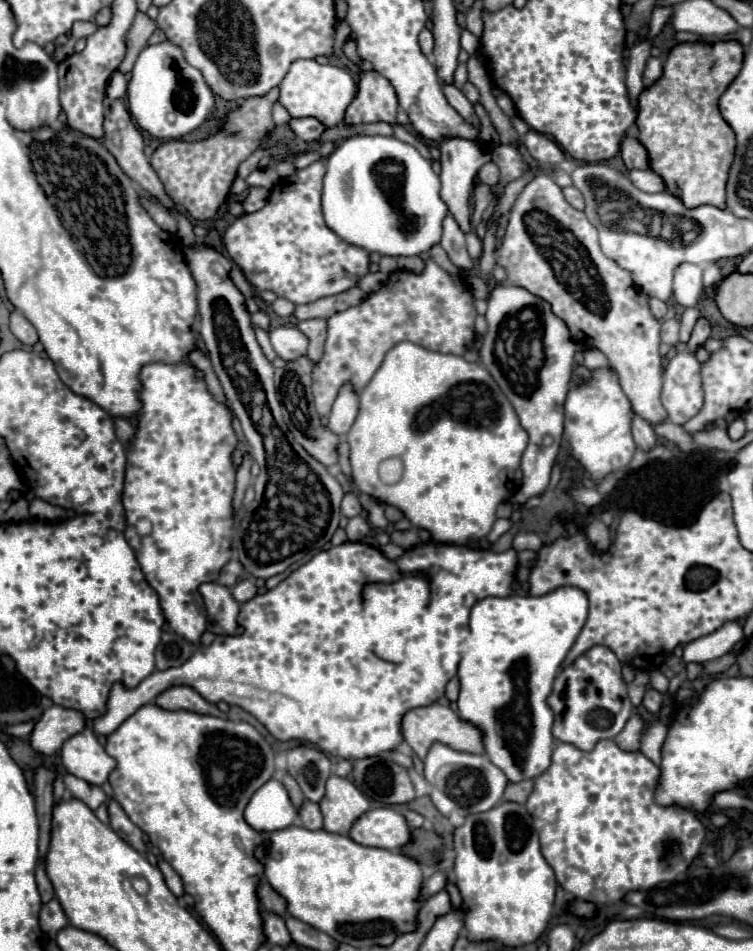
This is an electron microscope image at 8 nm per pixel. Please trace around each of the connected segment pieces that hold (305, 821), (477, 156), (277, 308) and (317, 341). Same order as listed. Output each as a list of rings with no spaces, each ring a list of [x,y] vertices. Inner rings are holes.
[[[303,800],[301,808],[299,808],[299,822],[309,830],[323,828],[323,816],[321,816],[319,804],[315,804],[311,800]]]
[[[447,138],[439,144],[439,150],[441,150],[441,160],[439,160],[441,162],[441,198],[449,206],[449,212],[455,216],[461,230],[469,232],[471,230],[469,192],[473,188],[473,180],[479,168],[491,160],[491,152],[483,150],[483,146],[477,140],[467,140],[467,138]]]
[[[277,298],[277,300],[271,304],[271,308],[273,308],[273,312],[275,312],[277,316],[281,316],[281,318],[287,318],[287,316],[291,316],[291,314],[295,312],[295,304],[291,304],[291,302],[285,300],[285,298]]]
[[[293,316],[289,318],[307,338],[309,338],[309,352],[307,358],[311,364],[317,364],[323,356],[323,344],[325,344],[325,332],[327,332],[327,322],[323,318],[315,320],[295,320]]]

